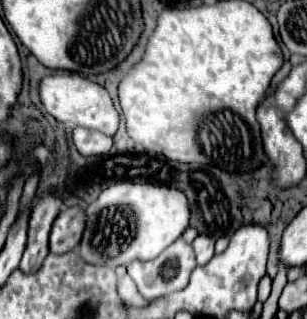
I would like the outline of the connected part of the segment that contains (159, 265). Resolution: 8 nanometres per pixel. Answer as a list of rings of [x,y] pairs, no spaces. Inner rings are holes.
[[[178,239],[152,261],[128,263],[128,275],[144,299],[156,299],[184,289],[194,267],[196,257],[192,255],[192,245]]]

